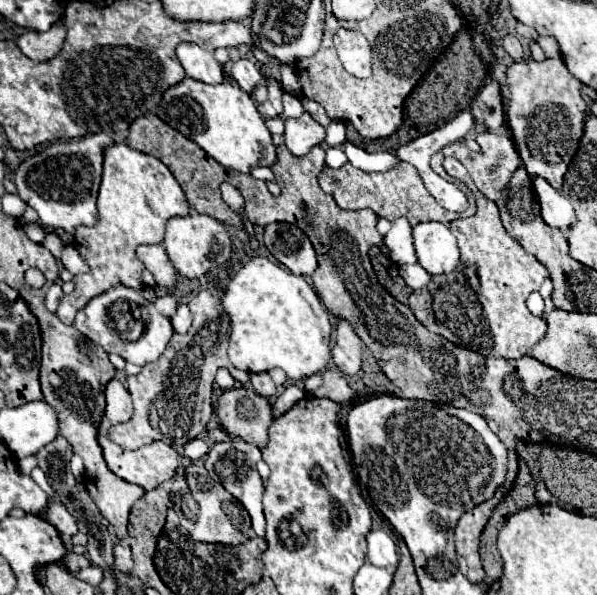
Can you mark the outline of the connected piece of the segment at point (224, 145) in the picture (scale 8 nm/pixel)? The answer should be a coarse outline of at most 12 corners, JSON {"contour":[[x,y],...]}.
{"contour":[[185,77],[155,113],[241,173],[277,153],[251,95]]}

